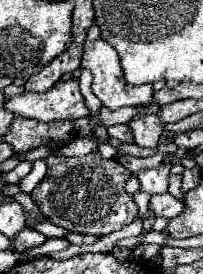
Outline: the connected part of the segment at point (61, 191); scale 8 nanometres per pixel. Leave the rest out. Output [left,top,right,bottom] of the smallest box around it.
[31,151,137,235]

